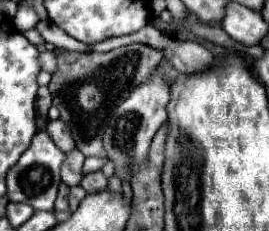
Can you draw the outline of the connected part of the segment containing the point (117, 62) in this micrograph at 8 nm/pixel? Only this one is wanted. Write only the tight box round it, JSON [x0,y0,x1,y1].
[48,45,162,157]

